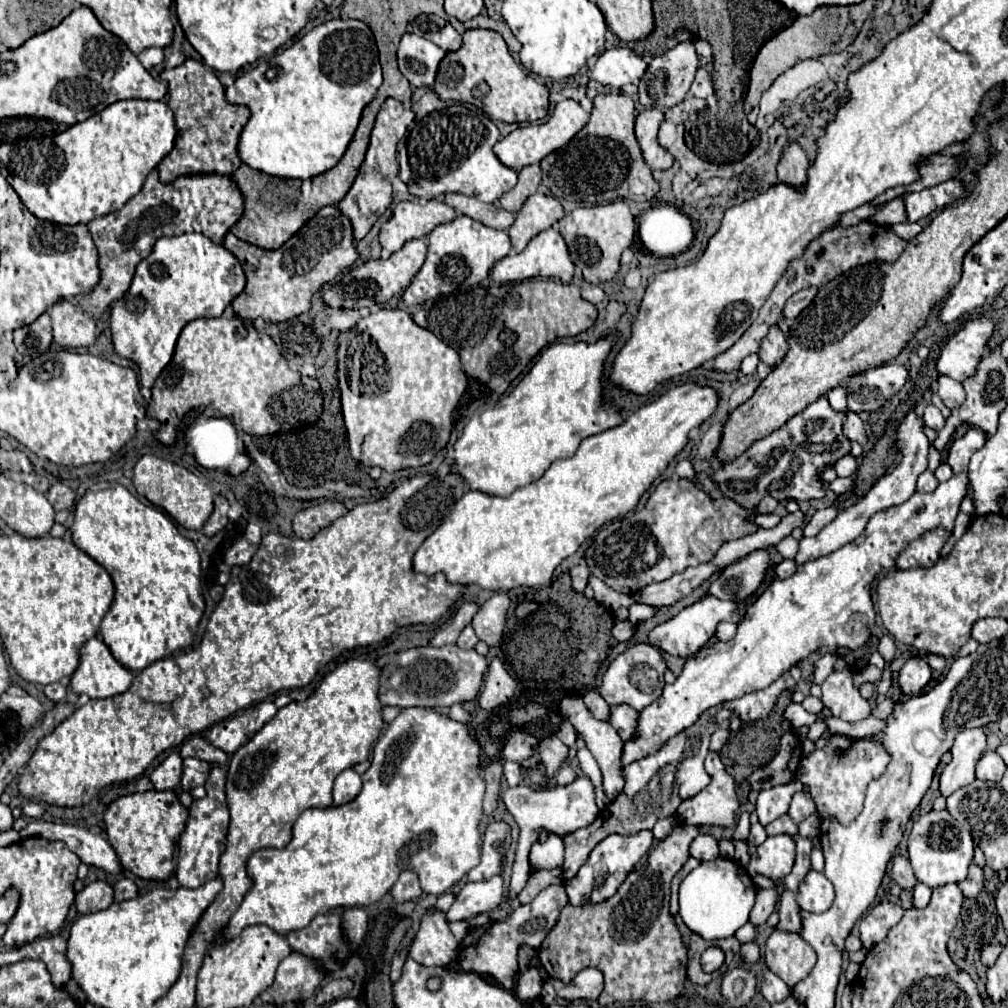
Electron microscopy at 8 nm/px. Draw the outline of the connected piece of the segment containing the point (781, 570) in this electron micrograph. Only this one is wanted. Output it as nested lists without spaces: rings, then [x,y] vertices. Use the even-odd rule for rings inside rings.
[[[784,559],[779,565],[777,565],[777,577],[779,579],[787,579],[787,577],[791,577],[795,573],[797,569],[797,565],[794,560]]]

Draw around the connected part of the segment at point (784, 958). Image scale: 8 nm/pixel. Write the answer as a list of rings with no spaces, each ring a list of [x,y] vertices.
[[[773,929],[765,943],[765,963],[793,989],[815,967],[815,951],[793,931]]]

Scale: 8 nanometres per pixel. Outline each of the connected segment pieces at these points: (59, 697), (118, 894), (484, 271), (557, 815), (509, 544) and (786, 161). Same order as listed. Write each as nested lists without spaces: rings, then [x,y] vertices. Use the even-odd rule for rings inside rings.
[[[51,683],[51,685],[47,685],[45,687],[45,695],[51,699],[51,701],[63,701],[65,699],[65,695],[67,695],[67,689],[65,689],[65,685],[61,685],[61,683]]]
[[[123,877],[119,879],[115,885],[113,885],[113,891],[115,891],[115,903],[121,903],[121,901],[127,901],[127,899],[133,899],[137,897],[137,887],[131,879]]]
[[[459,215],[451,223],[435,227],[427,239],[429,239],[427,259],[421,271],[415,275],[415,279],[403,293],[405,305],[417,305],[437,295],[447,295],[459,287],[473,287],[481,283],[489,275],[489,269],[499,259],[507,257],[511,249],[511,241],[505,231],[491,229],[467,215]]]
[[[577,777],[571,785],[553,787],[551,791],[542,787],[535,787],[534,789],[524,784],[507,787],[501,793],[501,801],[505,803],[507,811],[515,817],[515,821],[521,827],[519,845],[517,845],[517,853],[515,853],[515,865],[513,865],[513,873],[511,873],[509,897],[515,897],[525,887],[529,879],[529,851],[531,845],[535,843],[535,837],[539,837],[539,835],[533,835],[533,829],[547,829],[549,833],[555,833],[555,835],[563,837],[567,833],[577,831],[579,827],[591,825],[599,815],[599,809],[595,805],[595,787],[593,787],[589,777]],[[533,796],[539,796],[539,805],[533,805]]]
[[[687,383],[687,385],[681,385],[681,387],[669,389],[669,391],[667,391],[661,399],[657,399],[655,403],[649,403],[649,405],[641,407],[639,411],[635,411],[623,425],[613,427],[613,429],[607,429],[607,431],[603,431],[603,433],[599,433],[599,435],[591,435],[591,437],[583,439],[581,445],[579,445],[579,449],[577,449],[577,453],[575,453],[573,457],[569,457],[569,459],[557,459],[557,461],[545,471],[545,475],[543,475],[541,479],[537,479],[537,481],[531,483],[531,485],[519,487],[513,495],[509,495],[509,497],[503,499],[503,497],[491,497],[491,495],[485,495],[485,493],[479,493],[479,491],[467,491],[467,493],[455,503],[455,507],[453,507],[451,513],[447,515],[447,519],[435,529],[435,533],[429,535],[429,537],[423,541],[423,545],[417,549],[417,553],[415,553],[415,557],[413,557],[413,569],[415,569],[415,571],[423,571],[423,573],[427,573],[429,577],[435,575],[437,571],[443,571],[443,573],[447,575],[447,581],[449,581],[449,583],[457,583],[457,585],[463,585],[463,587],[467,587],[467,585],[479,585],[481,589],[487,589],[487,591],[497,591],[497,589],[509,591],[509,589],[513,589],[513,587],[545,587],[545,585],[549,585],[555,567],[557,567],[565,557],[571,557],[571,555],[583,545],[585,539],[589,539],[589,537],[591,537],[597,529],[601,529],[607,521],[611,521],[611,519],[615,519],[615,517],[621,517],[621,515],[625,515],[625,513],[629,513],[629,511],[633,511],[633,509],[637,507],[641,495],[649,489],[649,485],[655,481],[655,477],[661,475],[661,473],[665,471],[665,467],[667,467],[667,463],[685,447],[689,431],[695,429],[695,427],[699,427],[707,417],[711,417],[711,413],[715,411],[715,407],[717,407],[717,393],[715,393],[713,389],[709,389],[709,387],[699,387],[699,385],[695,385],[695,383]]]
[[[791,143],[785,149],[785,153],[777,165],[779,181],[789,183],[789,187],[805,187],[807,169],[809,169],[809,159],[807,159],[805,151],[797,143]]]

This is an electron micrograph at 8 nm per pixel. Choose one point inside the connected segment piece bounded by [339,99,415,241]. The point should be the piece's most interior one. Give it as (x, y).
(371, 194)

